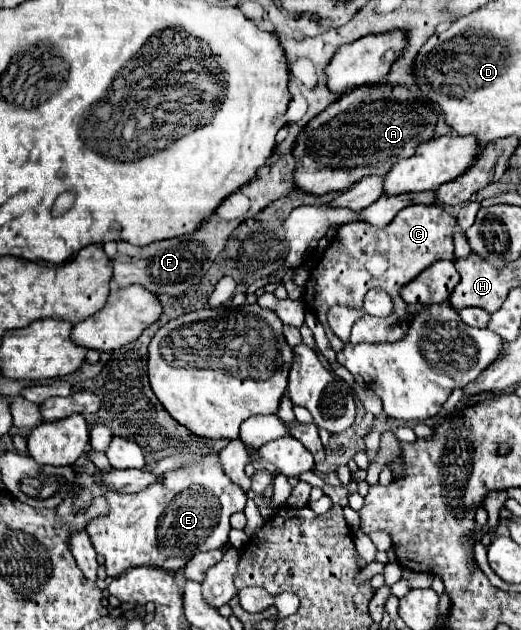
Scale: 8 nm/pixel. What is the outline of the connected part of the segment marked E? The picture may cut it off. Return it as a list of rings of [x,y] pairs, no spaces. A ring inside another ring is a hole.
[[[217,453],[203,457],[197,465],[167,471],[163,481],[133,495],[107,489],[97,475],[95,481],[109,501],[109,513],[89,523],[87,535],[95,551],[105,557],[109,577],[141,565],[179,571],[197,551],[207,551],[199,547],[201,543],[211,543],[211,549],[225,547],[231,531],[229,517],[241,513],[247,503],[245,491],[225,475]]]

